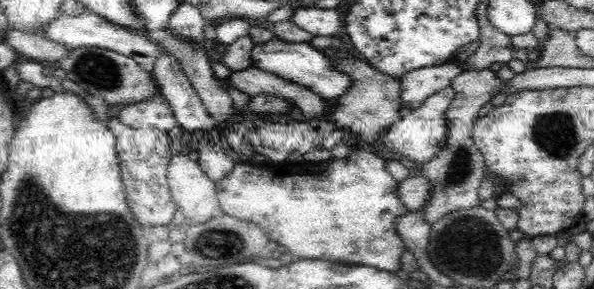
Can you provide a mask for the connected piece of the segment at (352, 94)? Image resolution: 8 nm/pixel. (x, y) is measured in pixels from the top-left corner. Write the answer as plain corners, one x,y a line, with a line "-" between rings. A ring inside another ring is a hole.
338,50
335,58
337,71
349,75
353,86
347,90
347,94
339,96
337,106
333,110
333,124
343,130
357,133
361,140
367,144
383,146
383,136
387,136
387,128
390,124
402,119
400,116
401,103
401,82
399,78
391,77
386,73
381,73
368,66
365,61
353,57
349,52

